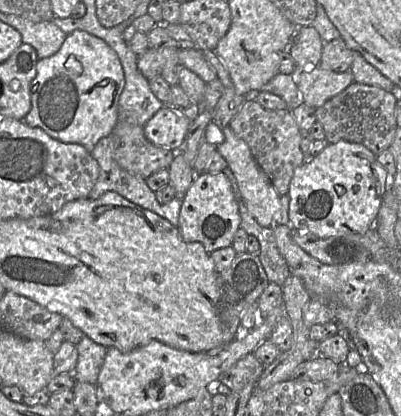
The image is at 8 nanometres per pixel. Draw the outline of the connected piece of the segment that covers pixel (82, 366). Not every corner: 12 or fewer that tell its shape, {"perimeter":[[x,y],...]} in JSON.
{"perimeter":[[85,334],[76,346],[76,381],[96,385],[108,349]]}

